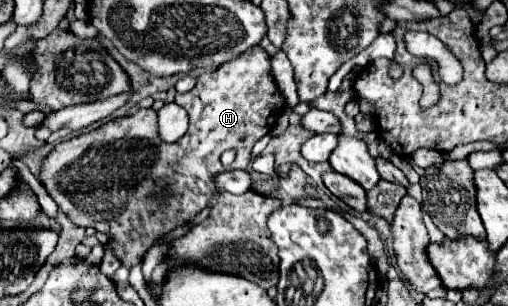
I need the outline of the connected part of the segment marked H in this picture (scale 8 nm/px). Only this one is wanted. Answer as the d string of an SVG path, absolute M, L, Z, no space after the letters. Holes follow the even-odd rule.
M255 45L249 49L249 53L243 53L241 57L221 65L213 73L199 75L197 85L187 93L177 93L175 103L185 107L189 113L189 131L175 143L165 143L159 137L157 111L149 107L139 109L135 115L113 119L85 135L61 141L41 163L39 181L57 203L59 211L63 211L77 227L93 227L101 233L107 233L107 247L127 269L133 269L141 263L145 249L149 249L157 237L189 223L207 207L207 203L211 203L217 193L215 177L227 169L219 161L221 153L225 149L237 149L231 169L247 169L251 161L251 147L273 129L279 115L287 109L285 95L279 91L279 85L271 73L271 55L261 45ZM165 185L169 185L173 193L169 203L159 205L147 199L153 191L159 193Z

